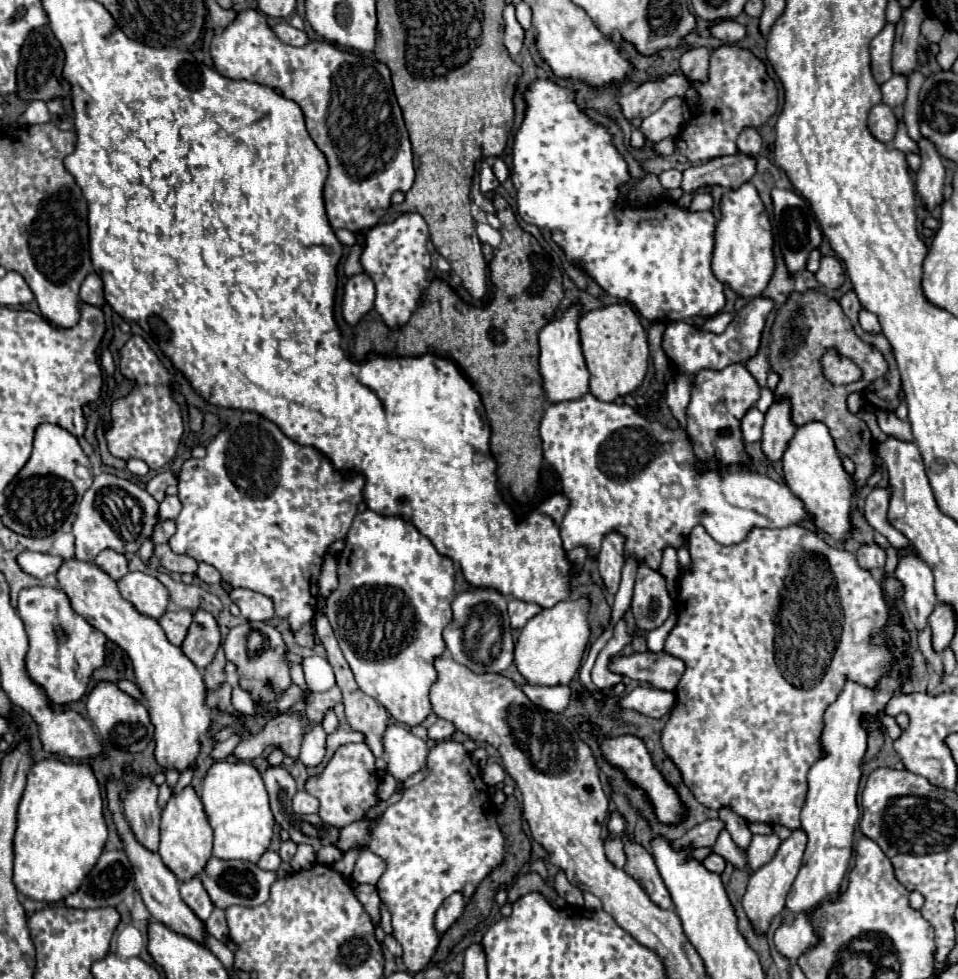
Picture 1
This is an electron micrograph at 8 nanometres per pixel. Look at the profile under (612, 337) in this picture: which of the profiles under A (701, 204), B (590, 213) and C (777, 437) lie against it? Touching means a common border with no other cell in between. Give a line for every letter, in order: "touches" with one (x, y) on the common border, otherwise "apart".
A: apart
B: touches (631, 307)
C: apart

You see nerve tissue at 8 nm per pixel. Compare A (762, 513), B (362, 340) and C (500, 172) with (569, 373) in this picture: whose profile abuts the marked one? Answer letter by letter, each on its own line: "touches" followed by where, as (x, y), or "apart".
A: touches (567, 400)
B: touches (538, 359)
C: apart

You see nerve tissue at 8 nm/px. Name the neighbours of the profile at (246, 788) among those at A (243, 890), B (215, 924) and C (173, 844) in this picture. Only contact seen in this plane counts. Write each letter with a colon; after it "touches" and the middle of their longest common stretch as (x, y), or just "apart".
A: touches (234, 859)
B: apart
C: touches (209, 823)

